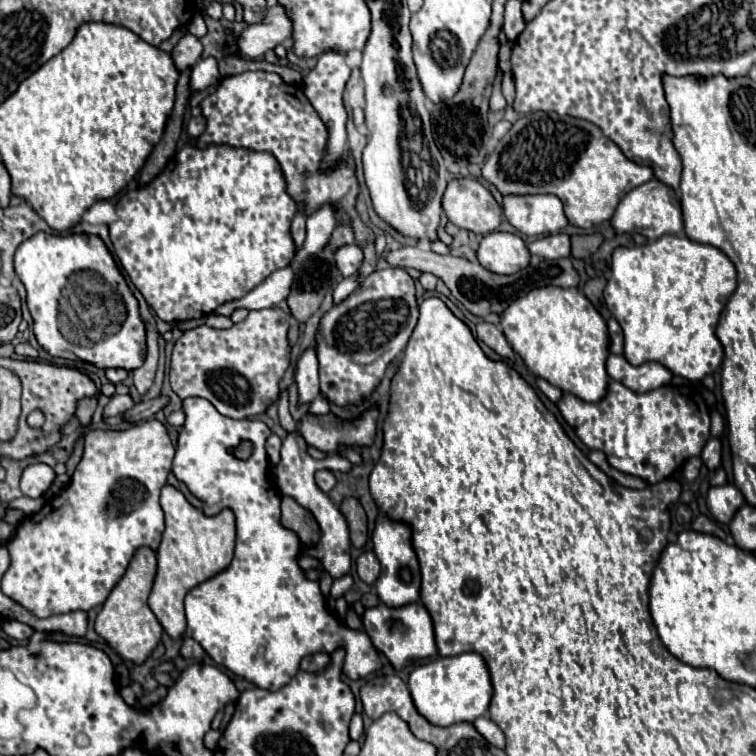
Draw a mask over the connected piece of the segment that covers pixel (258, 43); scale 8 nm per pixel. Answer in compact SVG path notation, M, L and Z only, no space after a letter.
M284 6L268 8L264 20L260 24L250 24L238 38L238 56L258 58L264 52L276 48L284 40L292 36L292 20L286 14Z

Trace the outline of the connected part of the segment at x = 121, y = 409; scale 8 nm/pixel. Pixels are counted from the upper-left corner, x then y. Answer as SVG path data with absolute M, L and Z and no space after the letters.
M114 394L104 408L104 416L118 416L128 412L134 406L134 400L128 394Z

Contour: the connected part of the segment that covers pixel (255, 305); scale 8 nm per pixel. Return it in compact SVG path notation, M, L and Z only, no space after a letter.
M286 266L282 270L276 270L262 284L258 284L252 292L248 292L244 298L226 302L220 308L216 308L216 312L212 312L212 314L230 316L238 308L246 308L246 310L272 308L272 306L276 306L278 302L282 302L288 296L290 286L292 286L292 280L294 280L292 266Z

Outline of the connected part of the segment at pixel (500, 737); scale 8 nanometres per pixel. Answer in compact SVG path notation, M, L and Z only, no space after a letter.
M488 716L478 718L478 720L474 722L474 726L476 726L476 730L478 730L490 744L494 744L494 746L498 746L498 748L504 748L504 732L502 732L502 730L498 728L498 724L492 722Z

